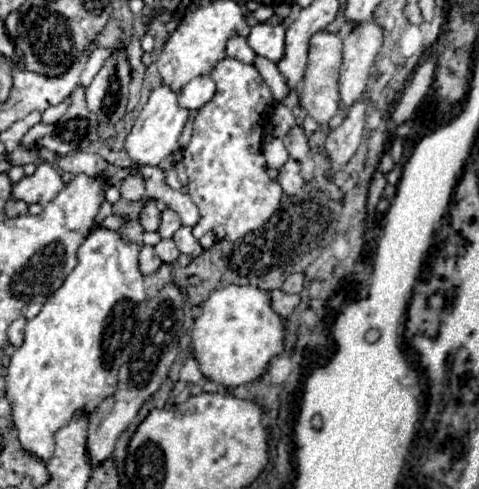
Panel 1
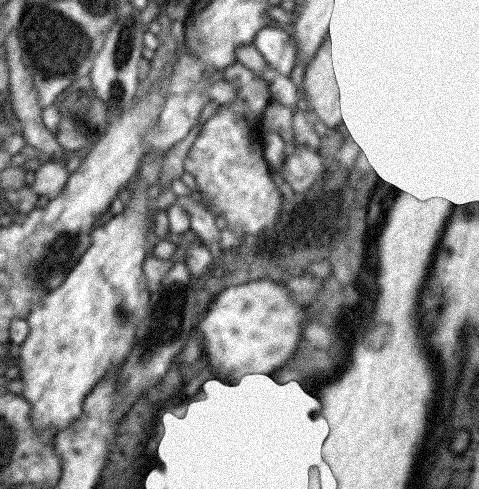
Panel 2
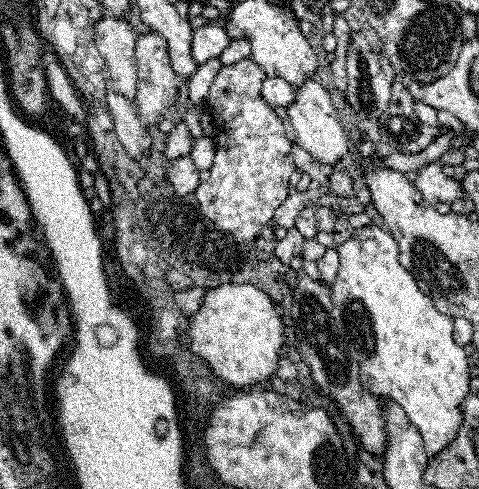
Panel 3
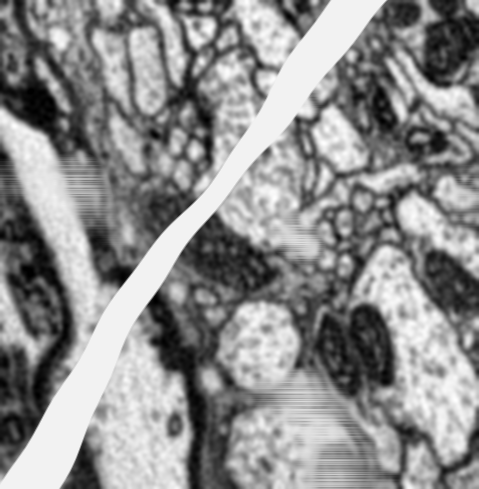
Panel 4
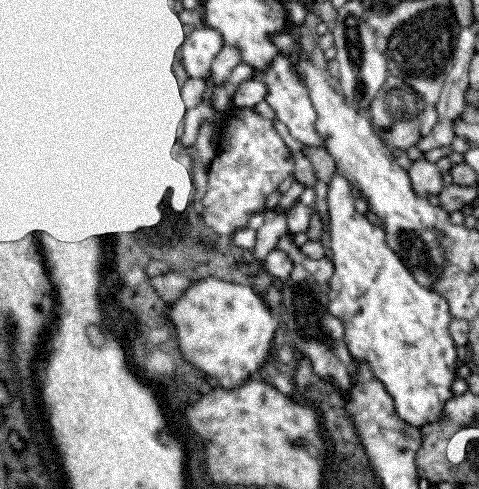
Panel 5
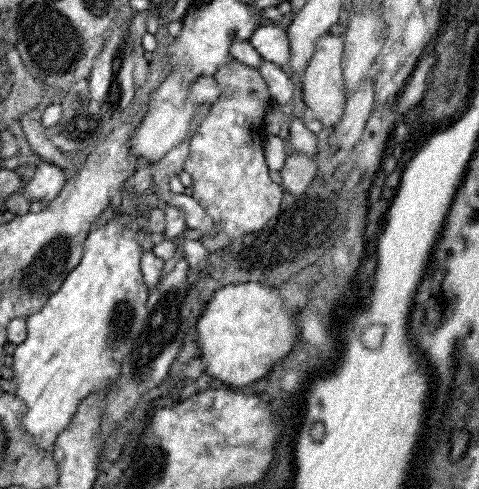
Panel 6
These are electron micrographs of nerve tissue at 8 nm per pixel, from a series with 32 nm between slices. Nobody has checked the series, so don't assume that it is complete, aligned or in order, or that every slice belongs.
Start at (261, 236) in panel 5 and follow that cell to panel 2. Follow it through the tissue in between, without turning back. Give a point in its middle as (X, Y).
(201, 220)

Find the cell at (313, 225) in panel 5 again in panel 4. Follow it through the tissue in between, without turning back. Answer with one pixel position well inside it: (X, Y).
(344, 225)

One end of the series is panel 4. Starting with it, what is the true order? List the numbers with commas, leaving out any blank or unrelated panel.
4, 1, 3, 6, 2, 5

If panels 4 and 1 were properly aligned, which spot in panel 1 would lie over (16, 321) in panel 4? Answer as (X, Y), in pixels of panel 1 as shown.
(452, 328)

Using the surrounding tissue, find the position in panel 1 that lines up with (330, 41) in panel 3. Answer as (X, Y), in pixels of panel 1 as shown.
(148, 41)

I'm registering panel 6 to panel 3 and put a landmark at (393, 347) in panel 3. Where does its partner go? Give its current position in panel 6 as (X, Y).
(85, 347)

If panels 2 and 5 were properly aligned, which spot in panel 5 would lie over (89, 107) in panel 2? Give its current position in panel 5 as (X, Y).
(389, 107)

